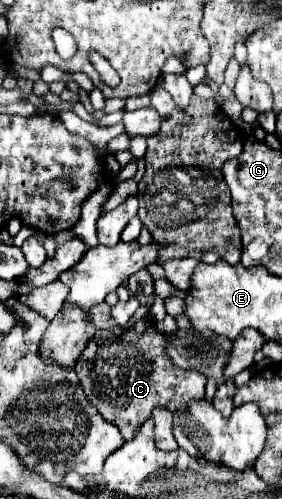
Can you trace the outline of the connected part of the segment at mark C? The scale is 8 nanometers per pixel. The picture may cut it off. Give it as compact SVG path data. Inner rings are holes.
M149 319L135 323L131 331L121 331L121 343L101 343L93 339L91 347L77 359L77 375L89 401L111 419L125 441L131 441L155 407L177 411L181 403L205 395L205 377L197 371L185 371L171 363L163 351L163 335L155 331Z

